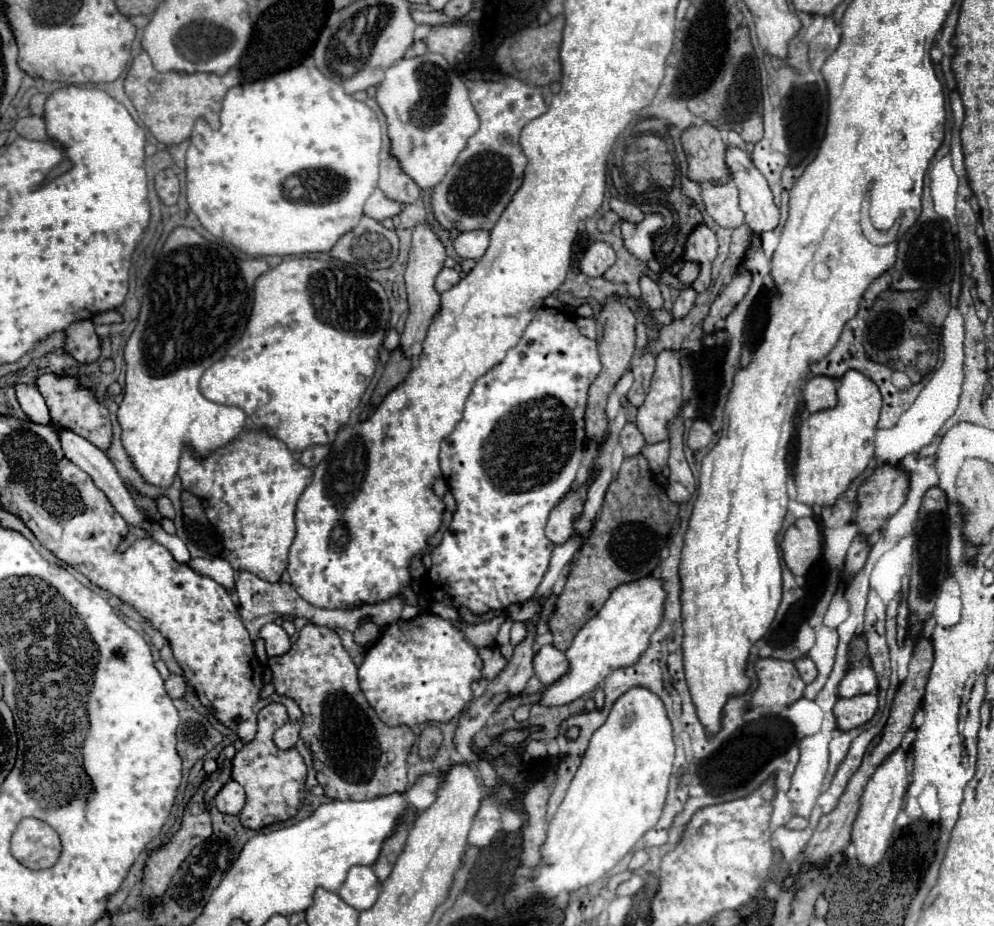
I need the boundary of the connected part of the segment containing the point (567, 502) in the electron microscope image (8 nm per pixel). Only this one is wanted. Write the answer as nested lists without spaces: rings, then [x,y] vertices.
[[[590,469],[588,479],[582,485],[570,489],[562,497],[562,501],[552,509],[552,513],[548,515],[546,537],[550,541],[554,541],[556,545],[562,545],[562,543],[566,543],[572,537],[572,533],[574,533],[574,521],[582,515],[588,487],[590,487],[592,479],[596,479],[598,475],[600,475],[598,469]]]

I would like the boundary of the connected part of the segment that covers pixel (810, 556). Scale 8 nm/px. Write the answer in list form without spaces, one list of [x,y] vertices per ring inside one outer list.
[[[814,517],[798,519],[786,533],[782,541],[784,561],[794,575],[806,575],[810,565],[822,553],[822,531]]]

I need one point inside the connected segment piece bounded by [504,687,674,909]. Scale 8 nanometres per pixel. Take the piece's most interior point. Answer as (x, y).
(618, 792)

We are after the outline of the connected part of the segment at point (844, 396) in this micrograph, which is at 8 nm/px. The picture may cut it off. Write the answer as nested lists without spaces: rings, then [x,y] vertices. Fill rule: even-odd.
[[[848,371],[840,379],[838,405],[812,413],[798,431],[798,455],[794,467],[796,501],[808,507],[832,507],[840,493],[848,489],[874,457],[874,433],[882,397],[878,387],[858,371]]]

